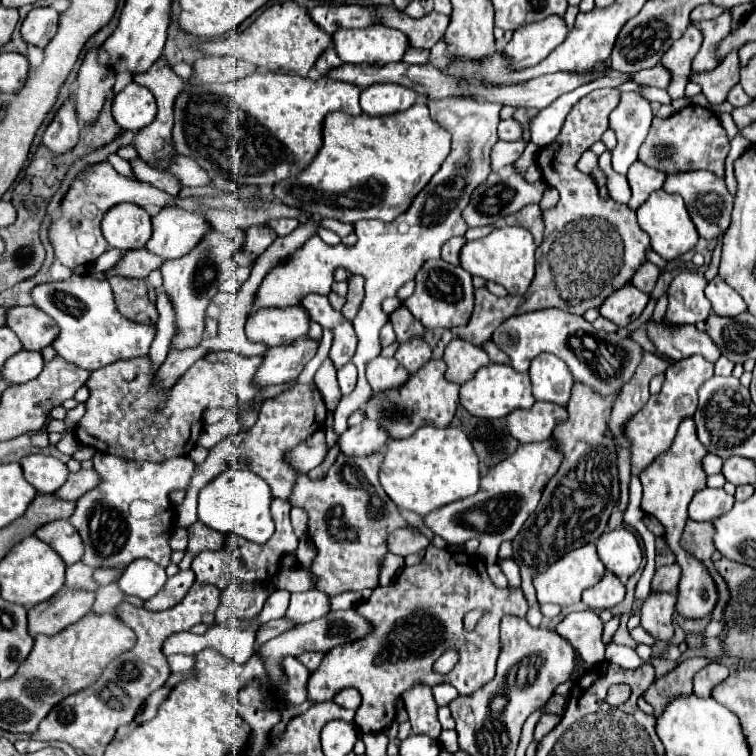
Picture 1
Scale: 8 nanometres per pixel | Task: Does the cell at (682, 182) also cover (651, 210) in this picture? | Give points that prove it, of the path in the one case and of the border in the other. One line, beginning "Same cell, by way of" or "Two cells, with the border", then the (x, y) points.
Two cells, with the border (662, 189), (668, 193), (679, 194), (683, 198), (689, 216), (693, 224), (695, 224), (700, 237)

